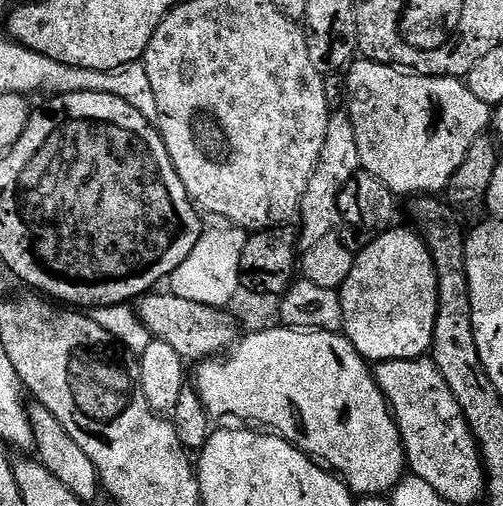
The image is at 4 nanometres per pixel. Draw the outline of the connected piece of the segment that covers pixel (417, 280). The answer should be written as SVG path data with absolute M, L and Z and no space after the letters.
M399 229L386 230L380 238L373 240L373 244L355 254L353 272L349 272L349 280L345 280L345 284L339 290L343 309L342 333L347 335L359 355L371 364L424 357L431 349L437 324L439 293L433 256L425 240L414 229Z

